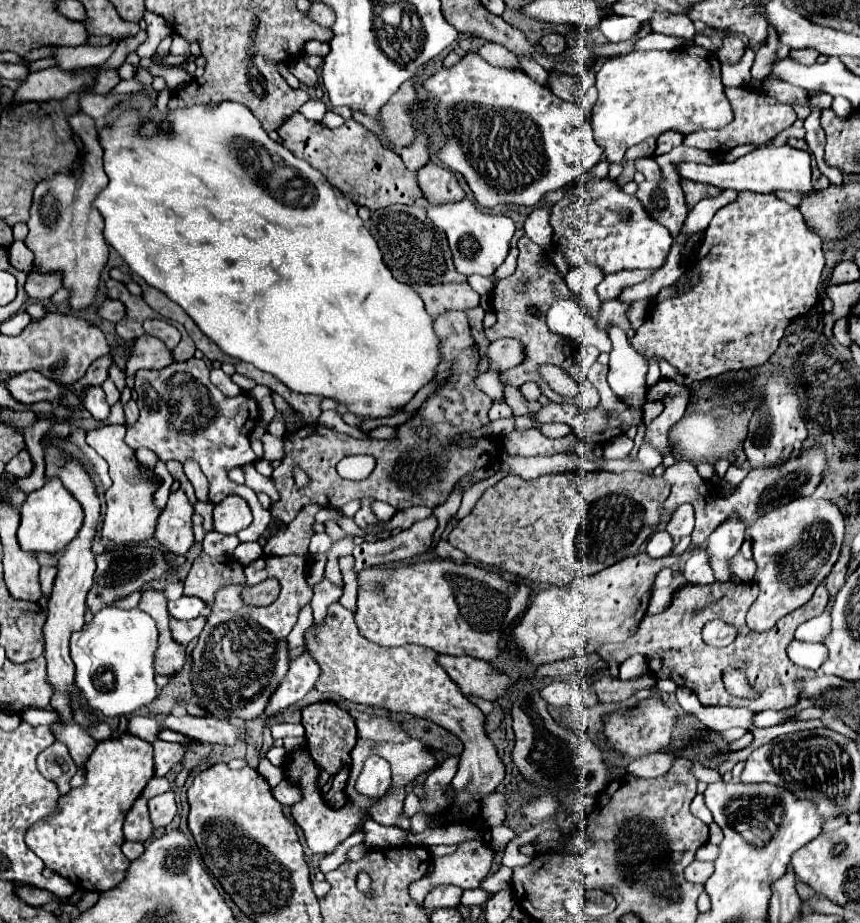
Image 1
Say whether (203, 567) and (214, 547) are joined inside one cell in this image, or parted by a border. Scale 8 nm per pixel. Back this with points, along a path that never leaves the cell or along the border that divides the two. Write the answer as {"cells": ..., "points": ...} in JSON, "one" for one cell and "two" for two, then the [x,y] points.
{"cells":"two","points":[[203,551],[206,554],[208,554],[208,556],[211,556],[213,559],[226,559],[232,557]]}

